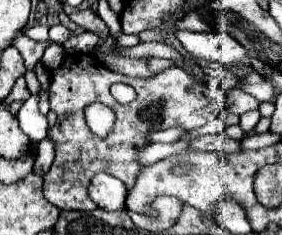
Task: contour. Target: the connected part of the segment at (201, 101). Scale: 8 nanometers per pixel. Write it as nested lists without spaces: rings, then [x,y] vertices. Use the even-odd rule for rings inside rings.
[[[70,53],[64,63],[52,73],[50,79],[50,109],[58,115],[56,125],[50,129],[50,137],[56,143],[56,159],[52,169],[44,175],[44,197],[58,209],[80,209],[92,211],[96,205],[86,193],[86,187],[94,173],[106,171],[126,183],[134,185],[134,177],[140,171],[136,163],[136,147],[146,143],[150,131],[160,131],[168,127],[196,129],[214,121],[224,107],[224,99],[212,95],[206,85],[192,81],[180,67],[168,67],[156,77],[134,79],[118,75],[106,69],[98,59],[86,53]],[[112,83],[128,83],[136,89],[136,99],[128,105],[118,103],[110,95]],[[88,103],[104,103],[116,111],[116,123],[106,139],[98,139],[84,123],[84,107]]]

